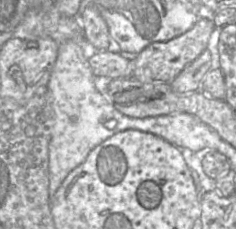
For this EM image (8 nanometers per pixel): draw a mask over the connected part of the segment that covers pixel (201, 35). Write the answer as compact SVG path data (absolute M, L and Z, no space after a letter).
M202 18L184 34L167 42L150 44L135 56L131 78L143 83L171 83L182 70L207 49L211 34L216 30L213 19Z

